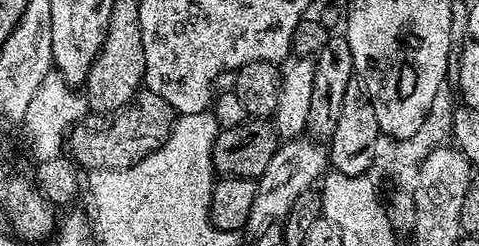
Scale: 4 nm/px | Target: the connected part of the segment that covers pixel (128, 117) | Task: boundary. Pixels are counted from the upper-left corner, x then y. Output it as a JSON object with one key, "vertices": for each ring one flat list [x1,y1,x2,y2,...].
{"vertices":[[141,90,109,120,112,121,105,128,87,128,87,123,80,122,71,129,66,148,81,169,120,172,142,162,166,142,174,123,174,113,166,98]]}

